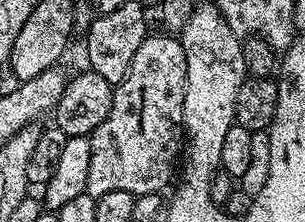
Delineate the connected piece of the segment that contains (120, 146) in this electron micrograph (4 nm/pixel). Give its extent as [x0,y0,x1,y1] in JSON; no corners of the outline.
[87,35,186,197]

